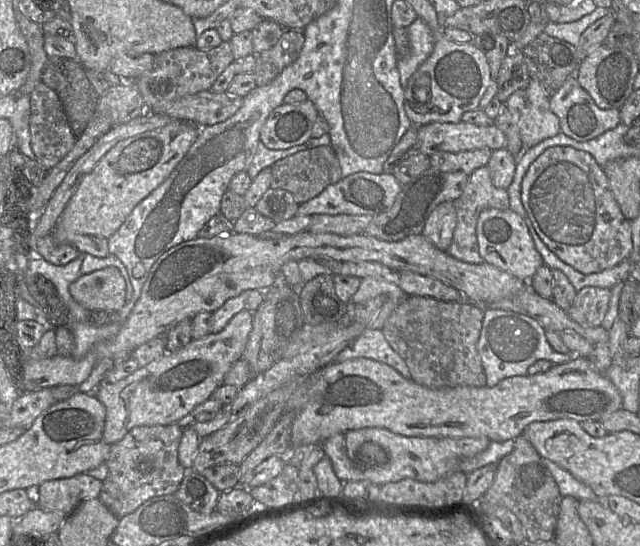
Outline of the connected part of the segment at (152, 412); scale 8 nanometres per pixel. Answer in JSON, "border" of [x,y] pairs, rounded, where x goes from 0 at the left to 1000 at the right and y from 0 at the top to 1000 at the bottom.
{"border":[[[378,568],[366,577],[342,610],[330,610],[317,619],[300,623],[273,645],[259,645],[253,654],[217,674],[197,692],[181,700],[161,700],[148,718],[166,747],[161,806],[170,815],[188,808],[205,786],[216,780],[266,778],[294,760],[308,742],[327,731],[348,703],[363,667],[377,658],[395,599],[397,571]]]}

